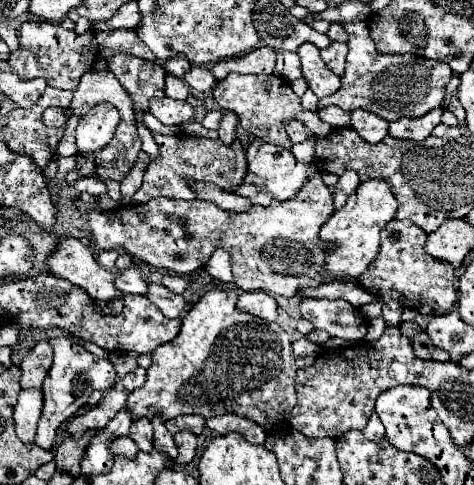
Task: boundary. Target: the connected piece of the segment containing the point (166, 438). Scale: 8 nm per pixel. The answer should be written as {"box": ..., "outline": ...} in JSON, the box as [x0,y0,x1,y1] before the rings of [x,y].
{"box":[152,416,178,462],"outline":[[[154,416],[152,424],[154,424],[154,448],[158,452],[168,454],[172,458],[172,462],[174,462],[174,458],[178,456],[178,448],[176,448],[174,440],[172,440],[172,434],[166,430],[162,416]]]}

